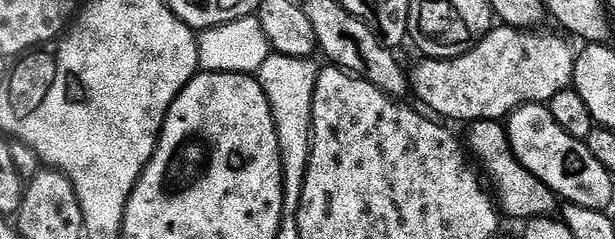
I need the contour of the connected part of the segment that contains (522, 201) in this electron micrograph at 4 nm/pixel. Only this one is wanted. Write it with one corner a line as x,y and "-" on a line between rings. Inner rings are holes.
485,119
473,122
469,127
472,128
468,131
468,139
466,138
467,150
471,154
472,151
476,154
475,162
481,168
484,166
488,170
493,185
500,190
501,200
499,199
499,202
502,204
503,214
505,216
508,214
512,219
520,219
519,221
555,216
558,211
556,192
549,189
538,177
534,177
534,173
530,173
530,169
526,169
520,164
508,140
507,126
494,119
-
502,202
504,202
504,207

